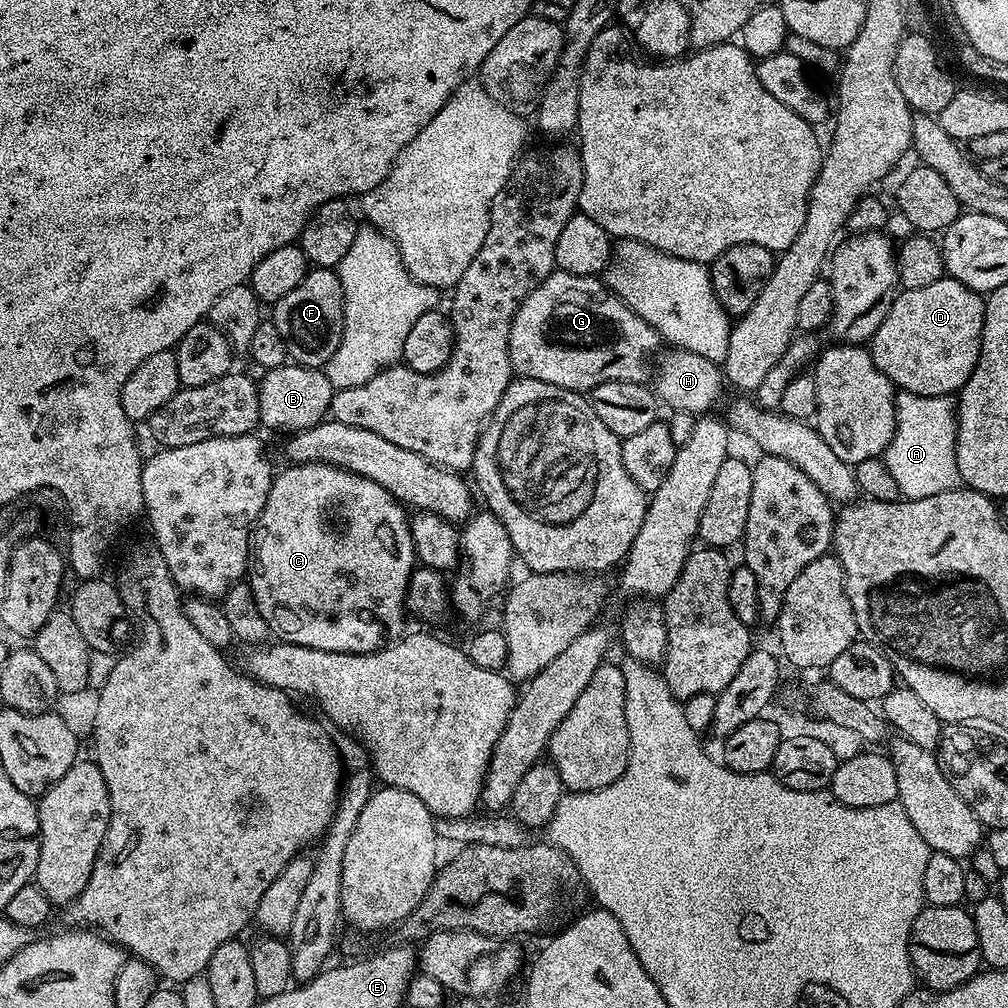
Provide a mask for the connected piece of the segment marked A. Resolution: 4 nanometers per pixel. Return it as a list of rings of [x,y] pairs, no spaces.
[[[897,391],[896,429],[882,459],[905,500],[930,498],[961,487],[956,457],[956,404],[947,396]]]

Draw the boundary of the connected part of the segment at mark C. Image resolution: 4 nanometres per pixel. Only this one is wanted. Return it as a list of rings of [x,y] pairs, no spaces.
[[[292,464],[284,473],[277,475],[270,486],[266,506],[255,522],[254,535],[250,541],[250,583],[252,593],[262,610],[262,618],[268,624],[269,633],[277,641],[298,646],[310,646],[314,650],[327,652],[379,652],[389,642],[395,641],[405,631],[404,596],[408,592],[408,583],[418,561],[412,545],[412,530],[405,505],[389,494],[378,482],[364,478],[333,464]]]

